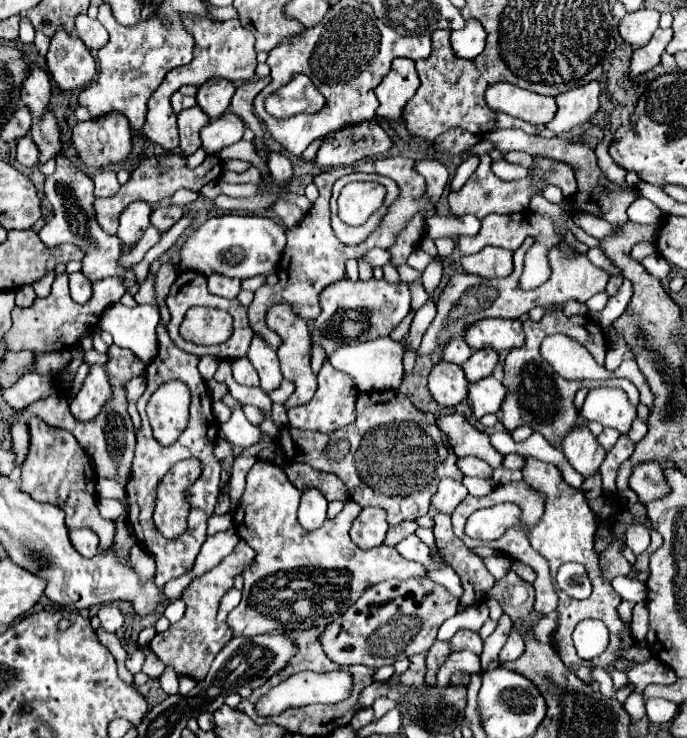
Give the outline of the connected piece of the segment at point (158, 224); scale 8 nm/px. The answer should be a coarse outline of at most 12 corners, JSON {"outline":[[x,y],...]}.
{"outline":[[158,206],[150,224],[166,232],[182,218],[180,206]]}

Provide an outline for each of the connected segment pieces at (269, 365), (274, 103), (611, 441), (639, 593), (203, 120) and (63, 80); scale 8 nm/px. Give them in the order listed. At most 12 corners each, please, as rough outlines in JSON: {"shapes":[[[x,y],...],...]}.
{"shapes":[[[254,336],[248,360],[266,394],[280,386],[278,356]],[[306,76],[266,100],[276,118],[320,112],[324,96]],[[604,428],[598,442],[606,452],[612,450],[620,434],[616,429]],[[628,576],[612,580],[622,600],[644,602],[648,588]],[[192,106],[178,114],[180,150],[194,154],[210,118]],[[66,32],[50,40],[46,64],[66,92],[86,88],[96,62]]]}

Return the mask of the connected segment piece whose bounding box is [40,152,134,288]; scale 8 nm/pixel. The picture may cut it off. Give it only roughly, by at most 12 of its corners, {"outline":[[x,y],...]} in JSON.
{"outline":[[56,154],[44,192],[54,208],[40,230],[48,246],[84,250],[82,272],[124,276],[120,238],[96,222],[94,182]]}

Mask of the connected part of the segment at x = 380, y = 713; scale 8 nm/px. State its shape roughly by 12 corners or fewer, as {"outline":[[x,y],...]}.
{"outline":[[380,697],[372,705],[376,722],[396,707],[389,698]]}

